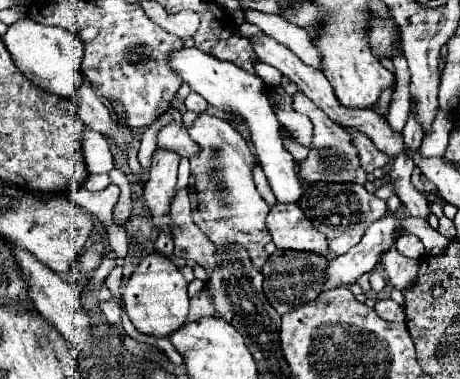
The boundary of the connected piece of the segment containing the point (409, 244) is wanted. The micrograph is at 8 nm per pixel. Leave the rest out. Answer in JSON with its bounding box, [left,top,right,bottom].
[396,235,426,257]

